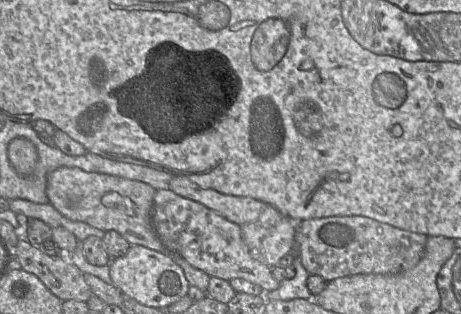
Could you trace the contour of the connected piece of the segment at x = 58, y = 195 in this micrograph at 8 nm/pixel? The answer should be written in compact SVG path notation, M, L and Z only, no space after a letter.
M77 167L55 169L49 173L46 185L48 203L64 217L84 222L104 232L116 231L130 245L141 245L170 255L183 270L190 286L207 292L210 276L191 266L178 254L169 252L155 233L151 221L155 192L153 187L144 182L108 174L86 172Z

